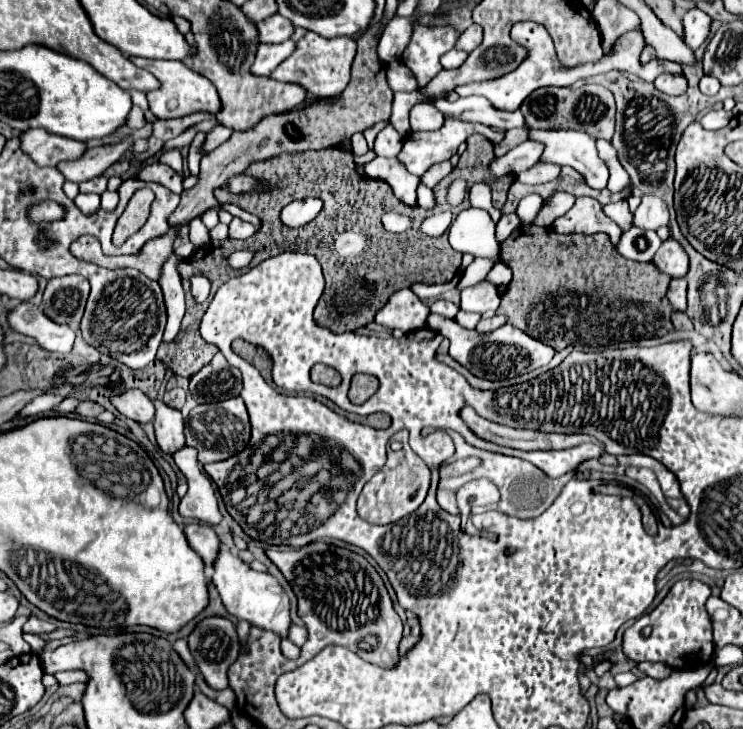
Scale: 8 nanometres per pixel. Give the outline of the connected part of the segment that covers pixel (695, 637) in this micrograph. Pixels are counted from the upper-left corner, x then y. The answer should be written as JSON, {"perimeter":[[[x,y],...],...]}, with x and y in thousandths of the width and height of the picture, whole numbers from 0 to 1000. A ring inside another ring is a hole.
{"perimeter":[[[913,797],[904,802],[899,816],[876,841],[857,849],[838,871],[837,892],[855,908],[896,909],[907,918],[937,918],[958,909],[961,882],[958,857],[949,833],[956,819],[956,805],[942,797]],[[878,857],[878,868],[867,874],[863,866]]]}

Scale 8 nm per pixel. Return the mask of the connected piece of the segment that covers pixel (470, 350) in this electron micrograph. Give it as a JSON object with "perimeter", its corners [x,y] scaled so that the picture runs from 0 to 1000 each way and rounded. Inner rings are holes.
{"perimeter":[[[579,429],[576,449],[590,454],[595,462],[606,465],[606,490],[608,492],[614,492],[619,501],[624,501],[635,514],[649,517],[649,520],[659,520],[659,523],[676,523],[676,520],[697,517],[703,512],[732,503],[735,498],[740,498],[740,492],[748,484],[743,476],[716,465],[713,460],[708,460],[705,454],[700,454],[689,446],[676,446],[662,457],[646,460],[646,457],[638,457],[638,454],[619,449],[611,438],[600,438],[595,432]]]}

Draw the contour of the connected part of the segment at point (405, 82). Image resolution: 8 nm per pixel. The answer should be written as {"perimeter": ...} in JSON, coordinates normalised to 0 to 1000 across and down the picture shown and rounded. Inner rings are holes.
{"perimeter":[[[538,81],[520,89],[520,108],[528,125],[557,125],[560,119],[560,108],[555,97]]]}

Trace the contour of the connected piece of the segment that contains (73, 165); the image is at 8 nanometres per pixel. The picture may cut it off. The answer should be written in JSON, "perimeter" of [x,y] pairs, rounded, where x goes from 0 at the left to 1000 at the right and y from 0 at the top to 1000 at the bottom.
{"perimeter":[[[170,188],[167,193],[162,193],[156,199],[124,202],[121,207],[116,207],[116,213],[110,218],[92,221],[92,224],[81,224],[78,232],[83,235],[83,240],[92,248],[102,248],[102,251],[121,248],[121,246],[137,240],[156,221],[162,221],[175,202],[178,202],[178,191],[175,188]]]}

